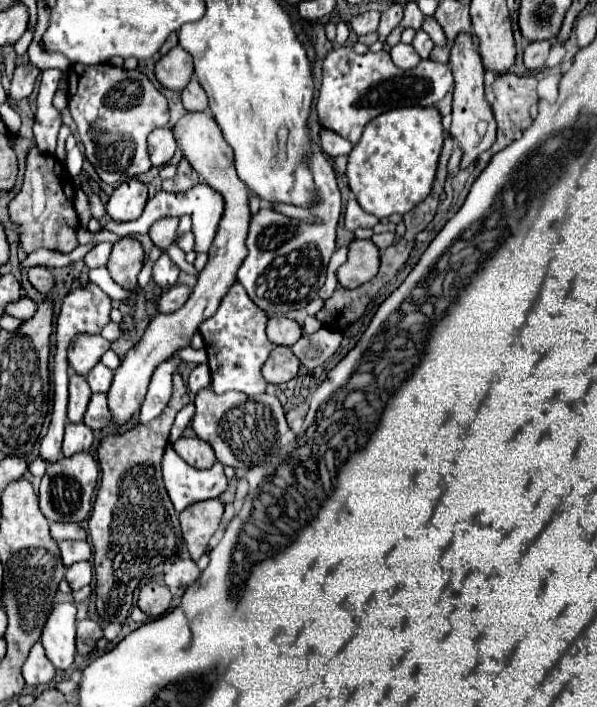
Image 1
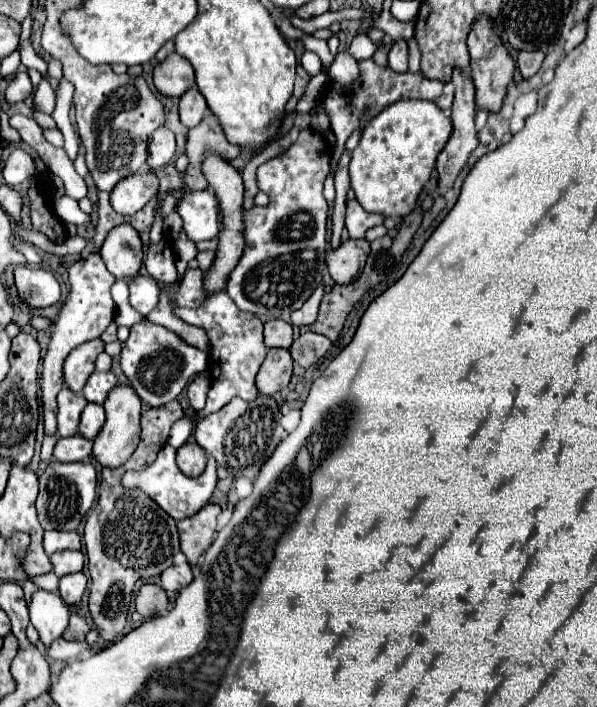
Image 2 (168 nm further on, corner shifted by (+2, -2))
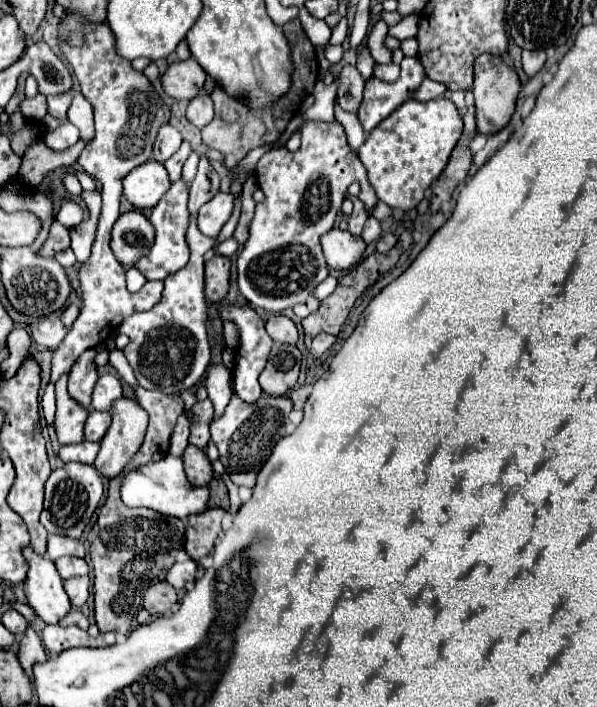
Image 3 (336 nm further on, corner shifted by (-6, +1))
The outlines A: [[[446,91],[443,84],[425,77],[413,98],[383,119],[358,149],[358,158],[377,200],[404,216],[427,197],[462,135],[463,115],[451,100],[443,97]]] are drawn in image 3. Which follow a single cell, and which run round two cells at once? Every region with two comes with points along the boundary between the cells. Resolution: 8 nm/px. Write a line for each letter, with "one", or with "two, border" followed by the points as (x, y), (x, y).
A: two, border (442, 97), (439, 96), (424, 101), (413, 98)

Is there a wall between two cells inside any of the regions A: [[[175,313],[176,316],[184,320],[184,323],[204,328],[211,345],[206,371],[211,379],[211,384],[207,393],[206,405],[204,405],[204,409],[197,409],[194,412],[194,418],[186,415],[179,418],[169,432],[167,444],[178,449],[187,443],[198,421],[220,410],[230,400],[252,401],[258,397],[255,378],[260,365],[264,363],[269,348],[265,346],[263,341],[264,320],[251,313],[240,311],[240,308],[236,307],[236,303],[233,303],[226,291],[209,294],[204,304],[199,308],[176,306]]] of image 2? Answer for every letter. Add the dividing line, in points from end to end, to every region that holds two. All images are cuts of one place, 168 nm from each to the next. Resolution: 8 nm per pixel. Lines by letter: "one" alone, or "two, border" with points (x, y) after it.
A: one

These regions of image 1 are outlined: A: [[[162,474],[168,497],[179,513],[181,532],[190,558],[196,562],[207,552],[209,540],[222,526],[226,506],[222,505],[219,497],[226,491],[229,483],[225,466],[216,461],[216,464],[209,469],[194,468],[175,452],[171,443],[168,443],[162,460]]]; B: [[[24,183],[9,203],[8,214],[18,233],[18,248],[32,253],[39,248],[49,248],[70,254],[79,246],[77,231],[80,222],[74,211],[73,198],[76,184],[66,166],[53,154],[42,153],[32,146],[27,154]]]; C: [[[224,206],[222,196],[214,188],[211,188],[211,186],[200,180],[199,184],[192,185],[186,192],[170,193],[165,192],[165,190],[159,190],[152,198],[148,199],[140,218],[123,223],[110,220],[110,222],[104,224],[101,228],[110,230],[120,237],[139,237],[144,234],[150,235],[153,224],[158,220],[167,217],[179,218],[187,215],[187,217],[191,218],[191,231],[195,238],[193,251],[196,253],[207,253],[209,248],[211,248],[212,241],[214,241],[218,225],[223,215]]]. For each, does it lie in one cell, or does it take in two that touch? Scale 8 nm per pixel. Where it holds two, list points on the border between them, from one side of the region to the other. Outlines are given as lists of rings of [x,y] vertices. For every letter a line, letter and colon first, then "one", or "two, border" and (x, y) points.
A: two, border (218, 498), (194, 501), (179, 513)
B: one
C: one

